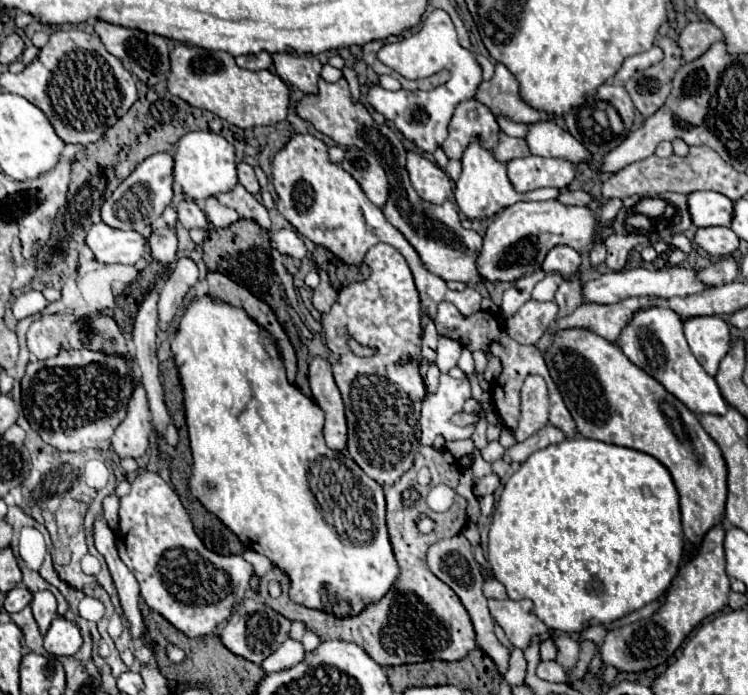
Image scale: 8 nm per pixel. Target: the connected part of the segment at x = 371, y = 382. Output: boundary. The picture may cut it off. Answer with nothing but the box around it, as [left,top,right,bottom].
[321,243,425,487]

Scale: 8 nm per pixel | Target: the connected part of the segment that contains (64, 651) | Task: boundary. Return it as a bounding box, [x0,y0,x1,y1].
[45,617,83,657]

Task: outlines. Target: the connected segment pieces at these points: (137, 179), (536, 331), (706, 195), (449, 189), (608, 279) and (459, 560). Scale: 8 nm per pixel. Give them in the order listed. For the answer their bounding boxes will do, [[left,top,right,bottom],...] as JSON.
[[101,153,173,233],[505,301,557,345],[687,191,731,227],[407,149,453,203],[583,265,709,303],[427,535,509,675]]

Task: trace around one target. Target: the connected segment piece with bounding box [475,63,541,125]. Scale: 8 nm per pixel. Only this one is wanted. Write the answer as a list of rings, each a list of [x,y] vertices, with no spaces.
[[[495,65],[495,75],[491,81],[483,81],[475,95],[477,101],[487,105],[491,111],[497,111],[519,123],[537,123],[541,121],[541,111],[533,109],[519,93],[519,81],[503,65]]]

